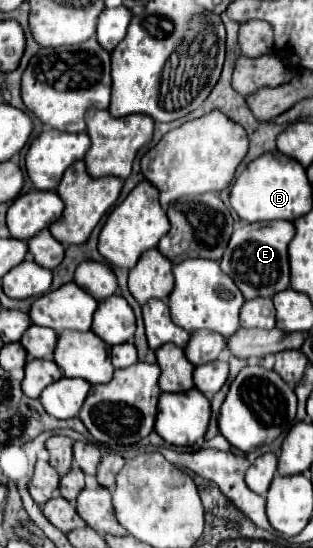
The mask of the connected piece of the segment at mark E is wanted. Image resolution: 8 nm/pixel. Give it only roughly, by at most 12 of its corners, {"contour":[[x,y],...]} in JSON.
{"contour":[[293,222],[245,224],[221,258],[245,300],[289,288]]}

